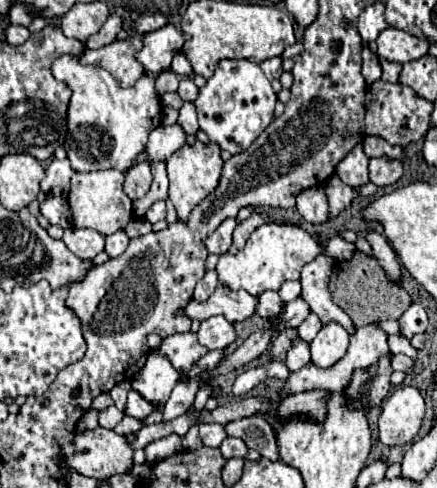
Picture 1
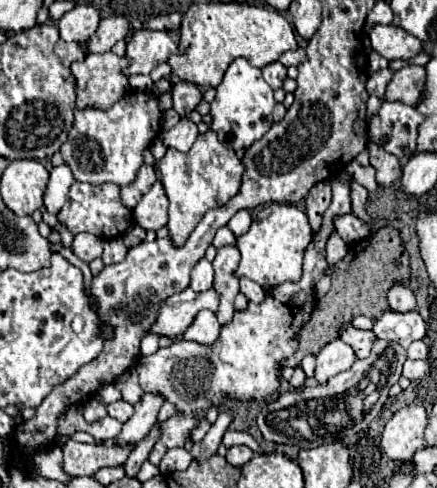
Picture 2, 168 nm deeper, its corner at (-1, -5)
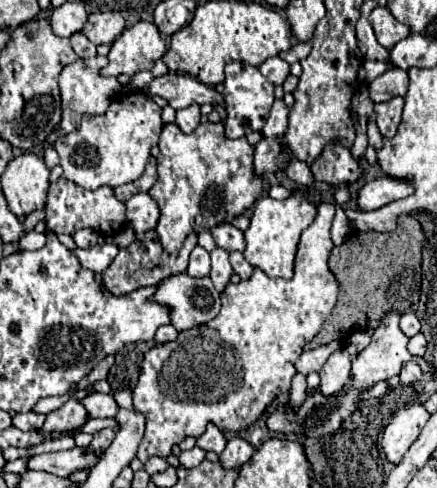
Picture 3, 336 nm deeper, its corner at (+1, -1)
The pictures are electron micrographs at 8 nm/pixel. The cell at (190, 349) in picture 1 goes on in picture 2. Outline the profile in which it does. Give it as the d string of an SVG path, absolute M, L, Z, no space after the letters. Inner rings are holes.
M342 174L330 180L332 186L332 204L328 206L322 222L322 230L318 238L306 250L304 256L304 272L300 282L288 282L276 286L274 290L266 290L266 302L262 304L248 304L246 312L234 312L234 318L228 326L222 326L218 342L214 346L198 346L198 342L178 340L166 348L158 348L152 356L142 356L138 360L136 372L140 378L142 390L160 392L168 402L178 408L178 416L162 422L162 436L156 442L154 450L150 452L150 462L160 464L164 454L170 448L184 446L186 436L198 424L198 416L206 416L210 406L220 406L224 396L236 400L264 400L268 394L278 390L278 374L280 374L280 360L292 356L296 350L296 336L298 330L308 320L314 308L314 284L326 270L324 258L324 244L326 238L332 234L334 224L332 218L338 214L350 212L350 180Z

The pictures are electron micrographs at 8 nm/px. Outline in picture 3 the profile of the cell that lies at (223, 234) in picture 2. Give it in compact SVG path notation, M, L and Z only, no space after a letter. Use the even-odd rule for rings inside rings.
M220 224L216 228L212 228L212 236L216 240L216 244L220 248L224 248L226 252L232 250L244 250L246 248L246 240L244 240L244 232L234 228L232 224Z

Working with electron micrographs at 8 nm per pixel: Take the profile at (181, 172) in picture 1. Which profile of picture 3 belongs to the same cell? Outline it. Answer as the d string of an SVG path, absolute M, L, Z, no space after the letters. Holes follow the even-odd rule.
M174 122L166 124L158 146L158 182L148 194L160 208L156 234L168 254L176 254L188 234L232 222L236 216L244 214L262 192L262 176L254 172L252 164L254 146L248 144L246 136L236 140L228 138L222 122L202 122L190 134L184 134Z

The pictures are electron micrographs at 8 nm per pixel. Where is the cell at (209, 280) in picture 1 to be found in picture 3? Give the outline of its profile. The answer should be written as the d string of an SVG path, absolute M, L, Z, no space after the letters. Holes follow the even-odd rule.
M196 244L196 248L190 252L190 260L188 260L188 276L192 278L202 278L210 274L210 254Z

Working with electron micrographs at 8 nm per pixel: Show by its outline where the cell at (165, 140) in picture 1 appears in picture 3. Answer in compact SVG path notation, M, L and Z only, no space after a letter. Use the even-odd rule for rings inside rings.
M190 104L188 108L182 108L176 112L176 124L180 126L180 130L184 130L186 134L190 134L192 130L196 130L196 126L200 124L200 106L198 104Z

